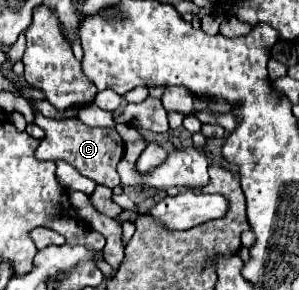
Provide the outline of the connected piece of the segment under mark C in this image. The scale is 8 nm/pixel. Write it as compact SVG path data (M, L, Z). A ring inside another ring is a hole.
M34 111L34 123L44 129L44 137L36 149L38 159L52 159L52 161L66 161L76 167L84 177L114 189L120 185L120 177L116 173L118 161L124 157L124 141L116 129L108 127L88 127L80 119L48 119L40 111Z

